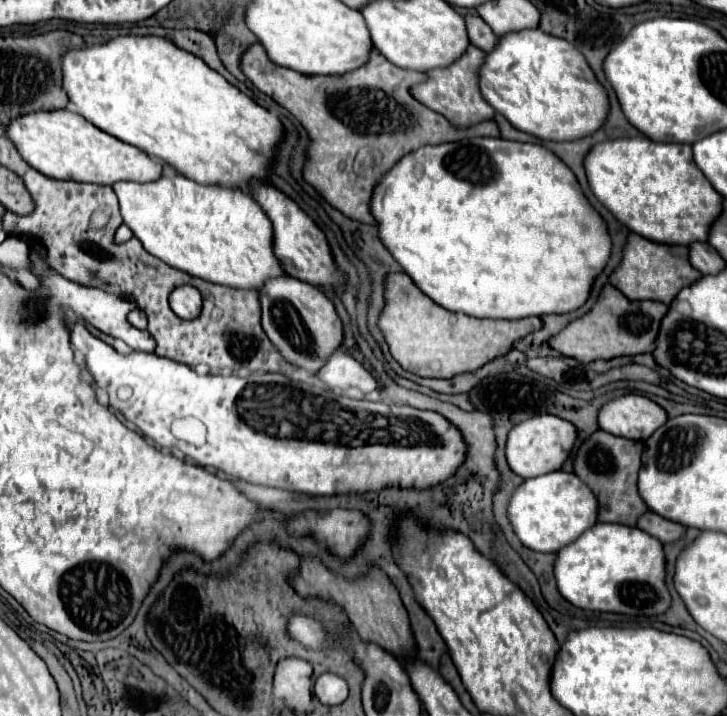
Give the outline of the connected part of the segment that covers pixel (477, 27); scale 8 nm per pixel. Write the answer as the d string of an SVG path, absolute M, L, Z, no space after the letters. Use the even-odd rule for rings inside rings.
M464 17L466 19L466 27L468 27L468 35L470 35L470 43L472 45L480 45L480 49L484 49L486 53L490 53L496 43L498 43L498 35L480 19L480 17Z

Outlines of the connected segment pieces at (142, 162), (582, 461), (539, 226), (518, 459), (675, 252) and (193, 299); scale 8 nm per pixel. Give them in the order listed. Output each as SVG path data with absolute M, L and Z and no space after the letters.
M68 109L62 111L40 111L10 121L6 133L20 155L40 173L52 179L72 179L78 183L114 185L116 181L148 183L162 175L162 163L136 149L134 145L122 143L120 139L100 131L96 125L86 121L82 115Z
M596 431L588 441L584 441L574 459L574 473L588 483L588 487L598 497L598 521L622 523L636 527L640 515L648 513L650 507L638 495L638 471L642 467L642 445L632 439L616 437L606 431Z
M478 137L478 139L460 141L460 143L420 147L416 153L402 157L388 171L388 175L382 177L380 185L374 189L372 213L378 221L380 237L382 237L384 245L390 249L390 253L402 265L402 269L416 281L416 285L428 297L432 297L432 301L436 301L438 305L442 305L448 311L458 311L458 313L466 313L470 317L480 317L480 319L524 319L524 317L532 317L532 315L542 317L542 315L550 315L550 313L562 315L562 313L576 311L588 301L594 279L598 277L598 273L602 273L602 269L606 267L610 253L612 253L612 239L608 233L608 225L602 219L602 215L588 203L574 173L568 169L568 165L564 165L564 161L560 157L556 157L546 147L534 145L534 143Z
M536 415L520 425L516 425L512 429L512 433L508 435L508 443L506 443L506 459L508 465L512 467L512 471L524 479L532 479L544 473L552 473L558 471L568 453L572 451L574 443L576 443L578 431L570 421L564 421L560 417L554 415Z
M636 233L630 235L628 245L624 249L624 259L620 267L612 273L610 283L618 287L628 299L632 301L660 301L670 305L674 297L680 293L680 289L696 283L702 277L700 271L696 271L690 265L688 259L688 247L682 245L662 245L648 241Z
M180 285L175 289L169 296L169 304L174 313L184 320L192 320L192 315L198 317L202 311L200 291L192 285Z

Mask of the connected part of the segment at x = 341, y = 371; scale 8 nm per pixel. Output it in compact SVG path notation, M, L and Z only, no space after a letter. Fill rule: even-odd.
M338 351L328 359L328 365L320 369L318 379L324 381L328 387L340 387L340 389L350 389L356 387L362 393L372 393L378 383L372 377L372 373L358 363L354 357Z

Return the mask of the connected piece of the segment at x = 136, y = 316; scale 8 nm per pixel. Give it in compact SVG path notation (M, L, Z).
M138 308L128 314L128 321L137 329L144 330L147 328L147 316L144 311Z

